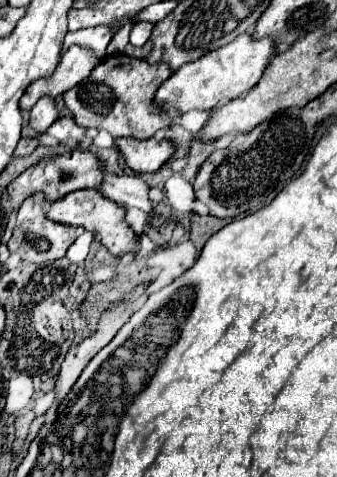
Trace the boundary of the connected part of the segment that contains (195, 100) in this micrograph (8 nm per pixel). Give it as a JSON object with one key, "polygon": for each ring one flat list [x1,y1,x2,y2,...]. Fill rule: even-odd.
{"polygon":[[248,33,238,35,232,43,206,53,204,57,200,57,198,61,186,63,182,65,178,71,174,71,170,75,170,79,166,79,156,95,154,95,154,105,162,111,192,111,192,109,214,109,216,105,224,101,232,101,244,93,248,93,262,77,264,69,268,67,270,59,274,55,272,49,272,41,260,39,260,41,252,41]]}

